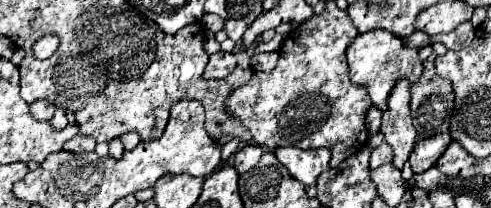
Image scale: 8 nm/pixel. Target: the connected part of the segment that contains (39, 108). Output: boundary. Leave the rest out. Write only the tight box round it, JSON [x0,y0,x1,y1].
[30,100,56,122]

